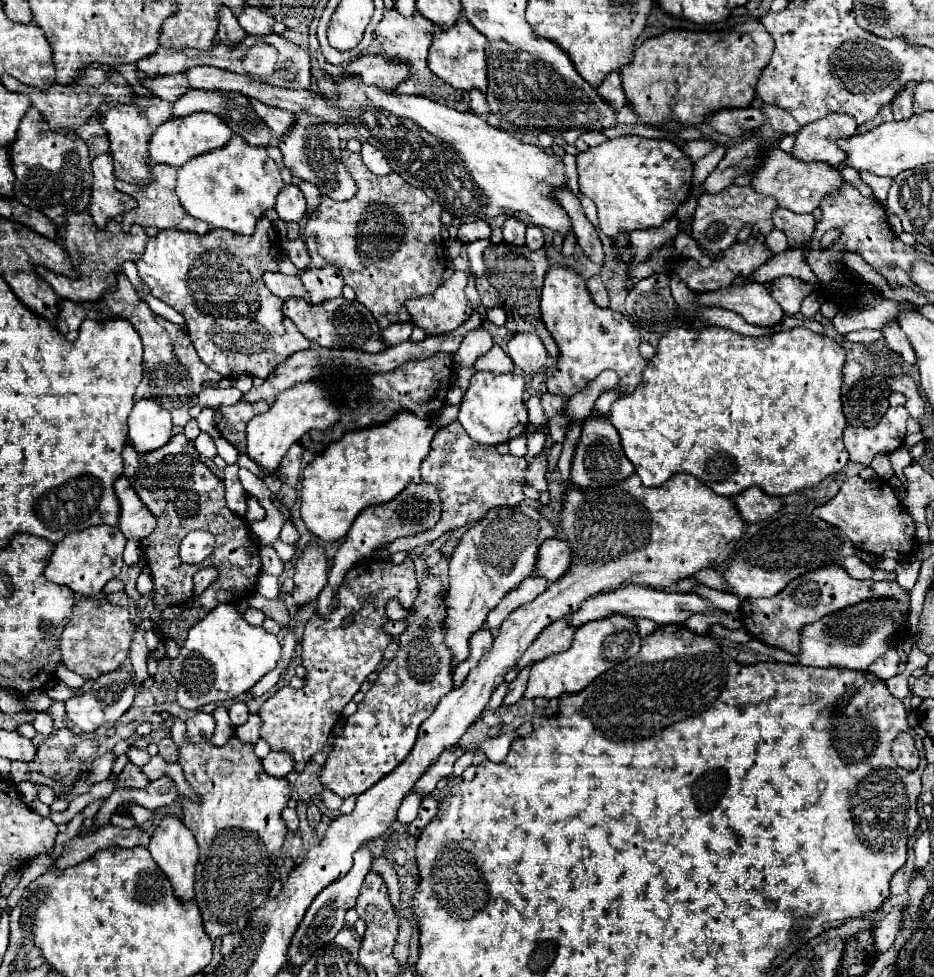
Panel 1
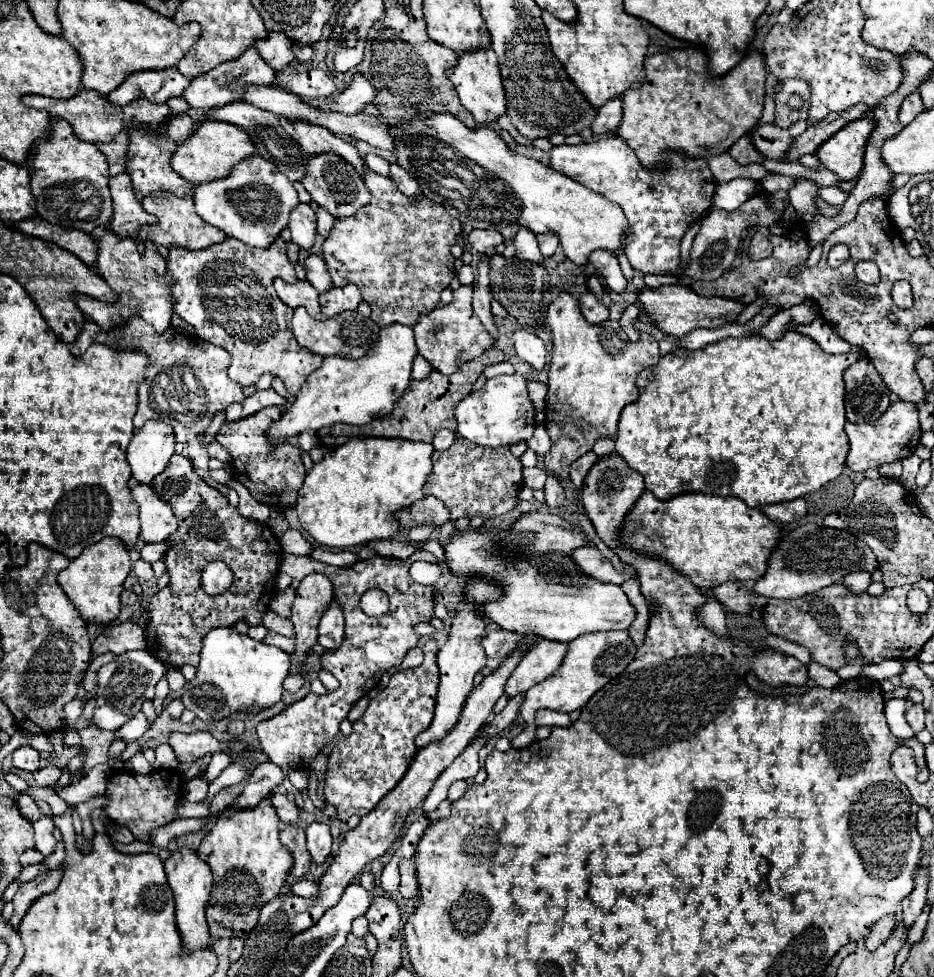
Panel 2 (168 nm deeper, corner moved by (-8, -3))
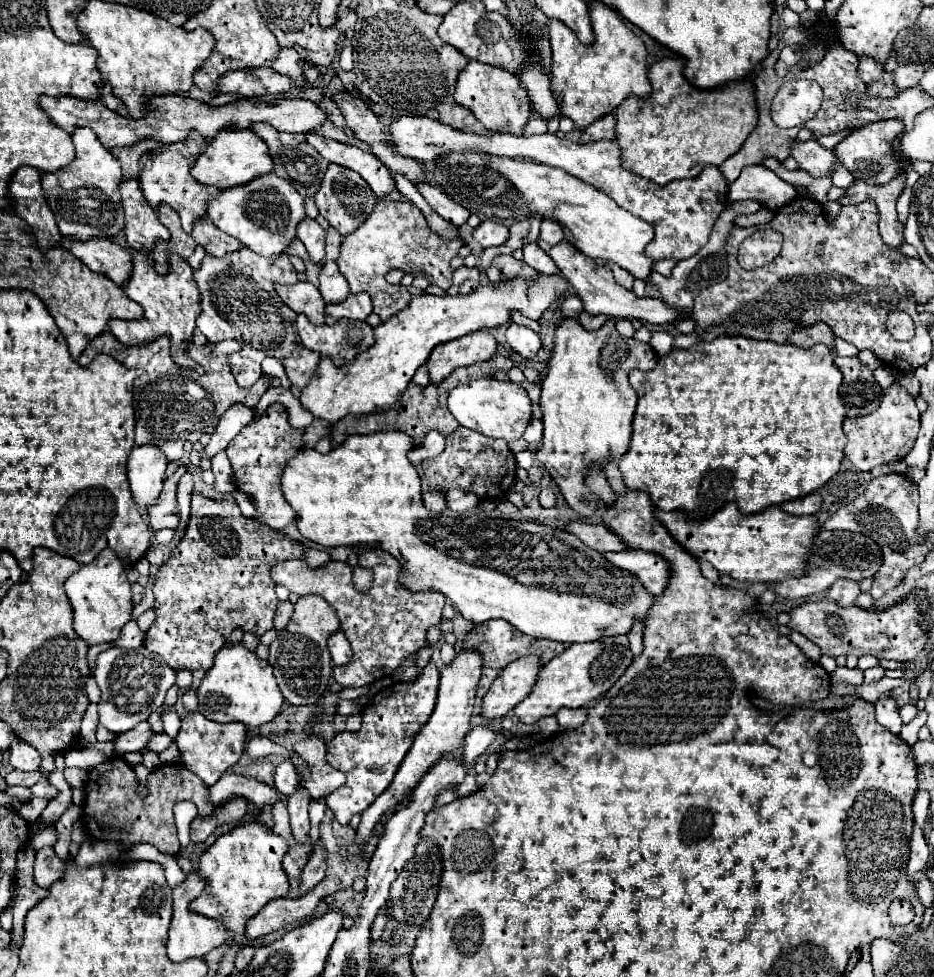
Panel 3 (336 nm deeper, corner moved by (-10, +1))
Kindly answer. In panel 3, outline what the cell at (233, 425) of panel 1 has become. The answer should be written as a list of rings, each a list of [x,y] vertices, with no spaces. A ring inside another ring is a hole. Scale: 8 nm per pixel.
[[[280,403],[270,405],[260,417],[256,417],[248,427],[244,427],[242,433],[238,433],[238,437],[234,437],[234,441],[226,449],[236,477],[236,487],[248,497],[252,497],[252,501],[256,503],[256,519],[276,531],[284,531],[294,521],[294,509],[290,507],[286,497],[282,497],[280,479],[282,469],[292,457],[298,455],[300,449],[302,431],[294,429],[288,423],[288,413]]]

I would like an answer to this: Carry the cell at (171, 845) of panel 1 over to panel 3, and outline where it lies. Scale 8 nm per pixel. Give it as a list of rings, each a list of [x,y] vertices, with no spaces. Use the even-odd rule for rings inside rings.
[[[196,869],[188,871],[186,879],[178,887],[174,887],[174,915],[172,915],[170,937],[168,937],[168,957],[172,961],[184,961],[190,957],[204,957],[208,951],[212,951],[214,947],[222,945],[228,939],[228,931],[224,929],[222,923],[190,911],[190,903],[202,893],[202,889],[204,889],[204,881]]]

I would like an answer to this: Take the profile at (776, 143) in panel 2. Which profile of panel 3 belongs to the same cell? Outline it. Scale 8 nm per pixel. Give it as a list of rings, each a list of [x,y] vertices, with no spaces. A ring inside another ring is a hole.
[[[816,139],[810,141],[792,141],[790,157],[796,159],[798,167],[808,171],[810,177],[824,177],[830,175],[832,167],[838,163],[836,155],[830,149],[824,149]]]

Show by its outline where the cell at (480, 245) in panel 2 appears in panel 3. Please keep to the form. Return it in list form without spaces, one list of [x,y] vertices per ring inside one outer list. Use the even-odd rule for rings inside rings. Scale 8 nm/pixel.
[[[486,219],[474,229],[472,235],[474,235],[474,241],[478,241],[486,249],[486,247],[492,247],[492,245],[502,245],[508,239],[508,229],[500,223]]]

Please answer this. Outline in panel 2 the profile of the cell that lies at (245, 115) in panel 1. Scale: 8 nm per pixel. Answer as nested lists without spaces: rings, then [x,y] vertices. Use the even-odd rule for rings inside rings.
[[[236,101],[236,103],[228,103],[224,107],[216,107],[216,109],[210,109],[208,111],[210,119],[220,119],[220,121],[226,121],[226,123],[232,123],[240,129],[244,129],[254,145],[256,145],[256,151],[260,157],[264,157],[266,161],[272,161],[276,163],[276,167],[290,179],[290,181],[302,181],[302,177],[306,177],[306,161],[310,159],[302,149],[300,145],[282,129],[280,125],[280,117],[274,115],[274,113],[268,113],[268,111],[262,111],[262,109],[256,109],[254,105],[248,105],[244,101]]]

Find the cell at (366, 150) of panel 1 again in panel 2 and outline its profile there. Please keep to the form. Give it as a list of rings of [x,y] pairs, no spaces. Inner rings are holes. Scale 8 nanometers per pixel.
[[[390,165],[390,169],[392,169],[392,181],[398,185],[398,189],[400,189],[404,195],[414,197],[414,199],[416,199],[416,197],[424,197],[418,181],[416,181],[414,177],[410,177],[400,165]]]

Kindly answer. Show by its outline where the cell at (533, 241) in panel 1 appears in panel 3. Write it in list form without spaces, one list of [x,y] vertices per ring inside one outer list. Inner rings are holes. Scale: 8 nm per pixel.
[[[542,221],[542,227],[540,227],[540,239],[546,241],[548,245],[554,245],[558,241],[564,239],[564,233],[558,225],[554,225],[552,221]]]

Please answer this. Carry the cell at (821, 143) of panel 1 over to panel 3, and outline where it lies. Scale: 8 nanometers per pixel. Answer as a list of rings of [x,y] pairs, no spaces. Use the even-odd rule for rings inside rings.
[[[888,119],[888,121],[878,121],[878,123],[874,121],[870,125],[854,129],[848,137],[844,137],[834,149],[834,155],[854,175],[854,179],[862,179],[870,185],[884,185],[900,173],[900,163],[892,155],[892,141],[902,131],[904,131],[904,125],[898,119]]]

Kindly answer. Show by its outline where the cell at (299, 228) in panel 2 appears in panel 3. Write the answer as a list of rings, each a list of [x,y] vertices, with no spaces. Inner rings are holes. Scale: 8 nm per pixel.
[[[304,217],[298,223],[298,231],[296,231],[298,239],[304,243],[308,255],[312,257],[314,263],[324,263],[324,229],[318,225],[316,219]]]

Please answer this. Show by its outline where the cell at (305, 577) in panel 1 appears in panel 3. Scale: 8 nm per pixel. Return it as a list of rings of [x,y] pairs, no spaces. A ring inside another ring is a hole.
[[[318,593],[302,595],[296,601],[294,615],[288,627],[282,629],[276,641],[270,645],[270,655],[268,655],[268,661],[274,667],[274,675],[280,691],[284,693],[286,703],[292,703],[292,705],[316,703],[322,697],[322,693],[328,689],[332,659],[326,647],[326,639],[338,627],[340,623],[332,605],[328,605],[328,601]]]

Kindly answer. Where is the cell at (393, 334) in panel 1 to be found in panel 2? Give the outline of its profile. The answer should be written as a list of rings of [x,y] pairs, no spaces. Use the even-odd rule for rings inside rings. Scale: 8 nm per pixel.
[[[392,323],[380,329],[378,343],[356,361],[344,357],[324,357],[322,365],[308,375],[296,403],[272,425],[270,439],[274,443],[300,435],[304,429],[322,429],[334,423],[366,425],[376,417],[390,415],[410,383],[412,361],[416,357],[416,341],[412,327]]]

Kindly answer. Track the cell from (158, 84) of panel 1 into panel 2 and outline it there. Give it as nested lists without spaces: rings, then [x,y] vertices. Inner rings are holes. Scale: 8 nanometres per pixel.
[[[252,47],[252,49],[248,49],[248,53],[238,57],[236,61],[218,65],[210,73],[204,73],[196,81],[192,81],[190,87],[184,91],[184,99],[194,109],[198,109],[198,107],[212,109],[212,107],[222,107],[222,105],[228,105],[234,101],[242,101],[244,89],[248,85],[274,85],[274,81],[276,81],[276,73],[270,69],[270,65],[266,65],[266,61]]]

